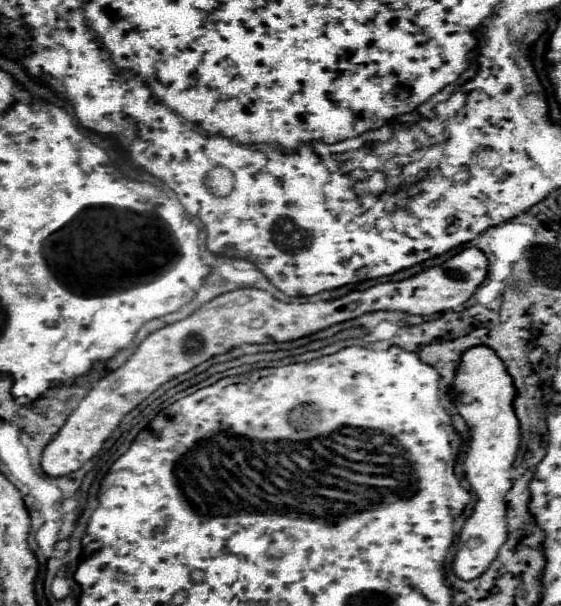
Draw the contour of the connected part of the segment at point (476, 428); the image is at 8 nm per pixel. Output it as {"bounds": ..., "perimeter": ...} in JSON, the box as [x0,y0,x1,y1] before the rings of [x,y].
{"bounds":[452,347,520,581],"perimeter":[[[472,347],[462,355],[462,363],[454,377],[454,393],[458,411],[470,425],[470,447],[464,455],[464,475],[478,501],[472,517],[462,529],[452,569],[460,579],[470,581],[488,569],[508,537],[504,497],[512,487],[512,463],[520,445],[520,425],[512,409],[512,399],[516,395],[512,377],[490,347]]]}

